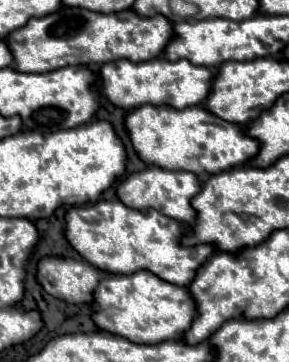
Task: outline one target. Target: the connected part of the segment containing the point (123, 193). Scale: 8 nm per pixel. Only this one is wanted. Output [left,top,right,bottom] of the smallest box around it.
[118,167,202,225]

